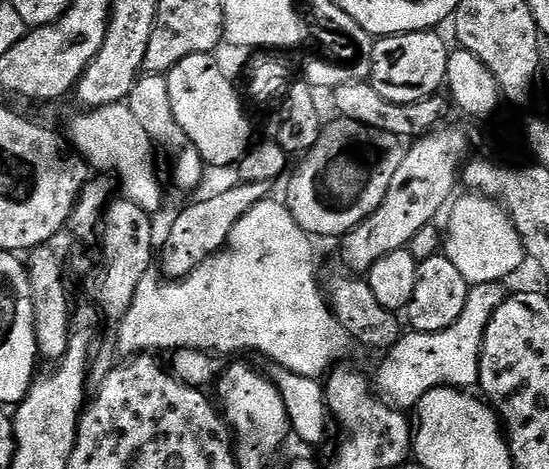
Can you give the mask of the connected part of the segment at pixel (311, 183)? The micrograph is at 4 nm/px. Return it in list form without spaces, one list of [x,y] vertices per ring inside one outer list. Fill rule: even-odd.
[[[341,116],[335,119],[335,122],[330,122],[327,126],[325,123],[319,129],[316,144],[305,151],[301,159],[302,167],[295,172],[294,179],[286,190],[286,198],[284,197],[284,205],[292,212],[296,224],[300,224],[300,228],[311,236],[345,236],[365,218],[371,218],[380,208],[384,196],[388,196],[388,184],[392,184],[392,176],[396,176],[396,168],[400,168],[400,160],[404,160],[407,152],[403,139],[392,136],[392,132],[380,132]]]

